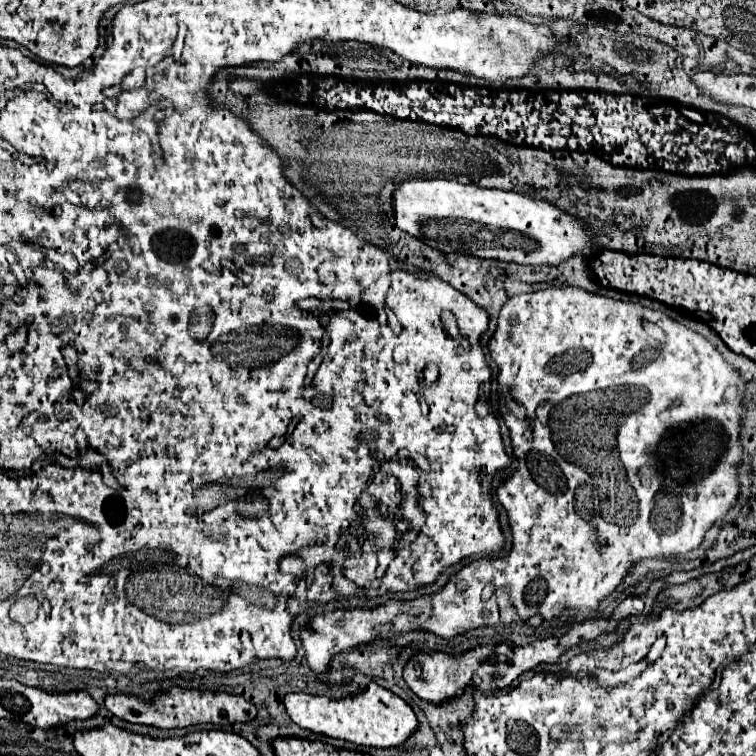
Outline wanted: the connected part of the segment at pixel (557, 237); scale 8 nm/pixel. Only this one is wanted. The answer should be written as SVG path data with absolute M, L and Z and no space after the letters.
M407 179L395 187L391 197L397 227L441 253L467 253L525 265L559 265L577 251L583 251L585 257L597 253L597 249L589 249L593 233L583 223L547 201L521 193L481 189L447 179Z

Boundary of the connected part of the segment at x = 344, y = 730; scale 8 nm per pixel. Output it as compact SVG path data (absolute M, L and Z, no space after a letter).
M369 683L367 689L361 693L331 699L323 695L307 695L307 693L289 693L283 699L287 715L303 729L323 733L327 737L345 739L357 745L371 745L371 747L393 747L401 745L417 727L417 717L413 709L395 693L383 689L377 683Z

